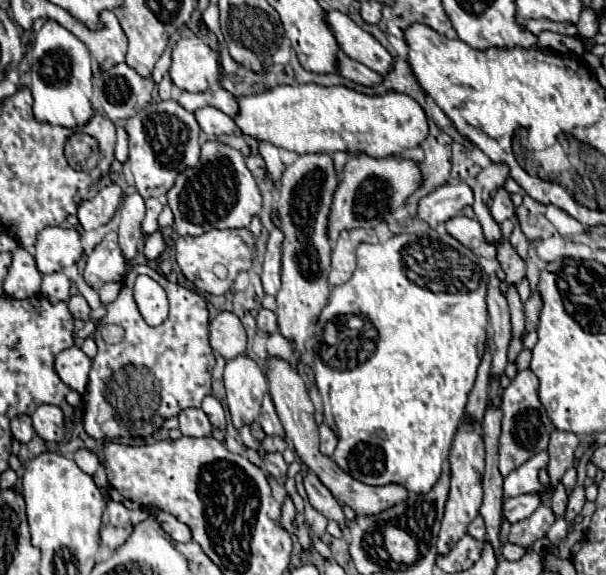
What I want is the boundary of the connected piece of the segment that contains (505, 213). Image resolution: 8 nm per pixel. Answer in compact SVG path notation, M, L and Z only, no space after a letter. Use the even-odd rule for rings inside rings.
M498 188L498 194L496 194L494 200L492 200L490 212L492 212L492 216L494 216L494 220L496 220L498 224L502 224L504 220L514 218L514 204L512 204L510 196L504 192L504 188Z

